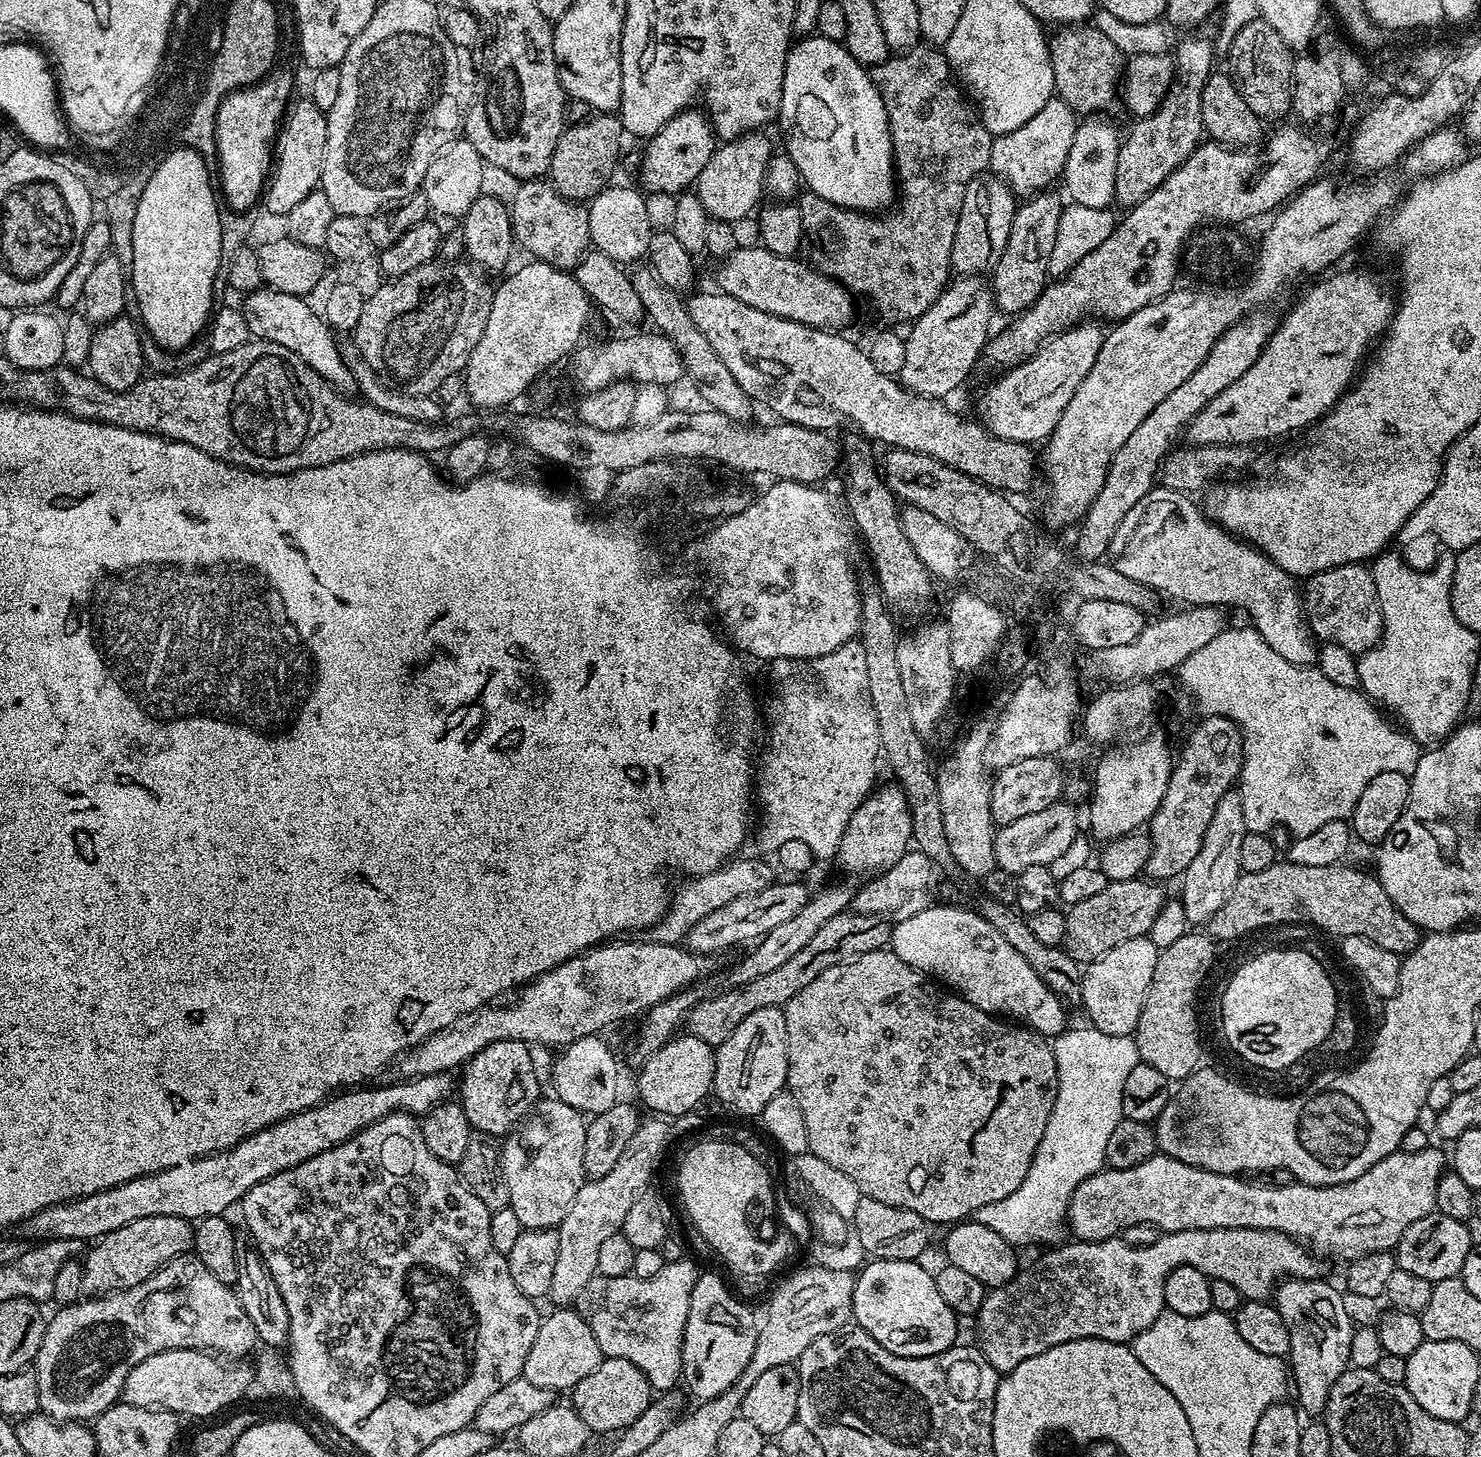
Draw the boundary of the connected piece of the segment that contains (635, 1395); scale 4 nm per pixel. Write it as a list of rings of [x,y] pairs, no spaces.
[[[605,1357],[594,1371],[571,1389],[570,1396],[571,1407],[594,1434],[600,1432],[616,1434],[630,1426],[631,1422],[634,1422],[652,1403],[654,1389],[645,1372],[632,1362],[622,1358]]]

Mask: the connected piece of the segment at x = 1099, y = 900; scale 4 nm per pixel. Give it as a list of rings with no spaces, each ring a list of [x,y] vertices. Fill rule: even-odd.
[[[1147,878],[1113,880],[1106,890],[1071,905],[1066,912],[1064,951],[1080,961],[1081,965],[1087,966],[1091,960],[1102,958],[1102,954],[1114,950],[1114,946],[1130,942],[1130,938],[1147,936],[1166,899],[1166,893],[1160,888],[1163,887],[1159,883]]]

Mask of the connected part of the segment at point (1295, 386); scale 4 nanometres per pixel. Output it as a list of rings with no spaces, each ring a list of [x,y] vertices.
[[[1364,268],[1358,269],[1357,272],[1340,272],[1337,276],[1332,275],[1333,274],[1325,275],[1323,278],[1315,281],[1317,284],[1314,285],[1285,316],[1282,316],[1282,319],[1277,323],[1276,333],[1268,340],[1268,345],[1264,347],[1262,354],[1254,362],[1254,366],[1250,366],[1250,370],[1246,370],[1246,374],[1242,374],[1242,378],[1238,378],[1238,382],[1230,382],[1230,386],[1226,386],[1226,390],[1222,390],[1222,394],[1218,394],[1213,398],[1213,400],[1188,423],[1186,440],[1188,436],[1187,443],[1189,445],[1235,444],[1237,446],[1253,446],[1252,444],[1260,444],[1263,440],[1276,440],[1279,436],[1288,436],[1291,432],[1298,431],[1299,428],[1306,427],[1305,429],[1307,429],[1309,426],[1315,425],[1317,420],[1321,420],[1322,417],[1327,416],[1328,413],[1335,408],[1341,396],[1352,387],[1354,381],[1357,379],[1358,373],[1361,371],[1362,365],[1365,363],[1366,357],[1369,355],[1374,342],[1379,341],[1384,333],[1387,332],[1388,325],[1392,322],[1394,296],[1393,293],[1392,296],[1388,293],[1386,285],[1380,284],[1379,278],[1376,277],[1374,273],[1367,272]]]

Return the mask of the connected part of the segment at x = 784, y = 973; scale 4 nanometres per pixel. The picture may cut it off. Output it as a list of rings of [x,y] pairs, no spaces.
[[[845,910],[839,912],[834,918],[830,918],[782,966],[776,967],[775,970],[769,970],[766,974],[761,974],[759,978],[754,978],[754,982],[746,982],[746,986],[741,988],[725,987],[724,992],[717,996],[712,994],[705,995],[703,1000],[695,1004],[688,1015],[684,1017],[683,1027],[687,1035],[698,1038],[702,1042],[718,1046],[734,1034],[735,1028],[749,1016],[754,1014],[754,1010],[766,1010],[767,1008],[778,1008],[788,1003],[802,986],[814,982],[822,970],[830,970],[830,966],[845,964],[848,960],[853,960],[856,956],[861,956],[867,952],[881,951],[892,939],[893,925],[881,916],[874,914],[862,914],[855,910]]]

